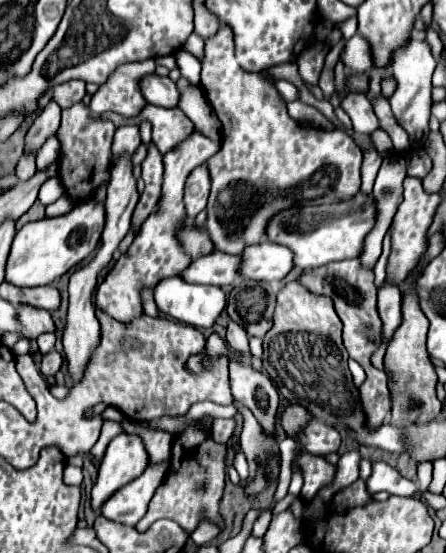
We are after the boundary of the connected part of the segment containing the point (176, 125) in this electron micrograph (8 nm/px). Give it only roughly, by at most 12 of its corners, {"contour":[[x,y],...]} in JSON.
{"contour":[[146,104],[134,118],[106,112],[116,128],[150,122],[152,142],[164,154],[192,132],[178,108]]}

